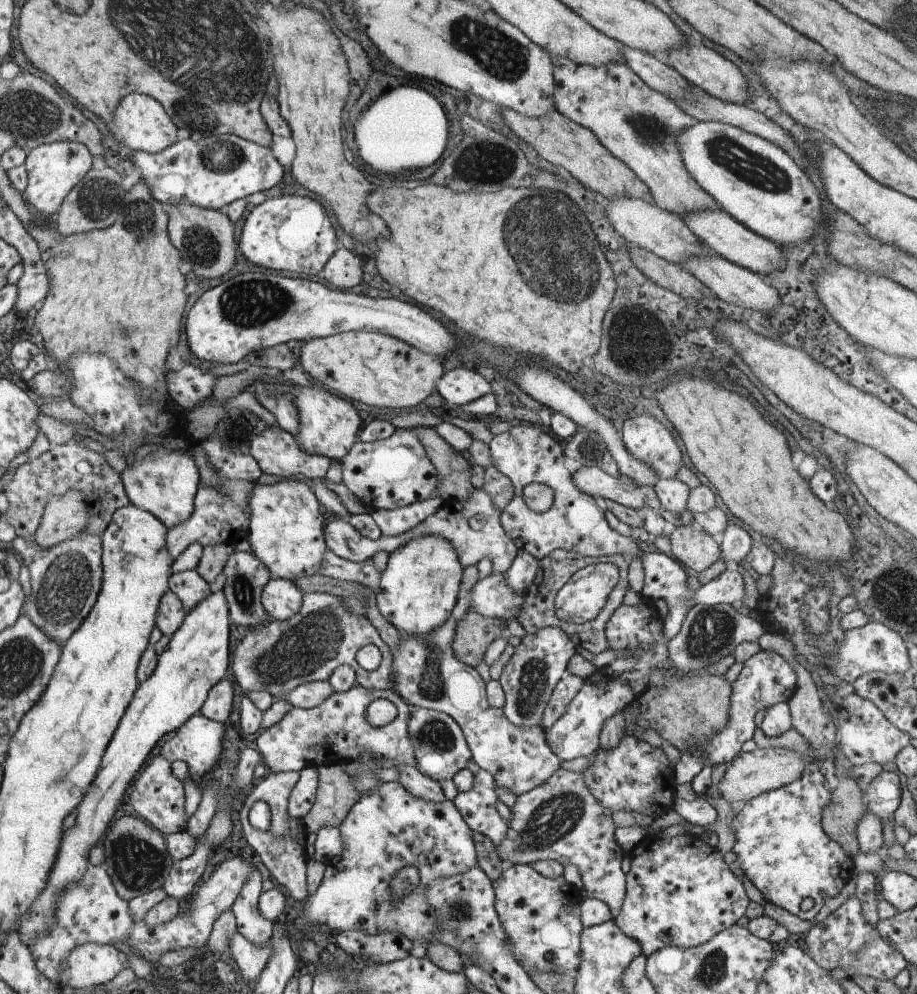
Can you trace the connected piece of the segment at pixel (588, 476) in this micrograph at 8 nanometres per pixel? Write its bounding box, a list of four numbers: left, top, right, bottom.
[574,466,664,512]

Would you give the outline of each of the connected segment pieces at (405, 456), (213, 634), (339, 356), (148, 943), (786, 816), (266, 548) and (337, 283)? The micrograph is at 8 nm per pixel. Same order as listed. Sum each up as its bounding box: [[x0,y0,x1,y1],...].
[[340,427,438,513],[17,590,230,947],[300,331,444,410],[130,857,256,964],[731,762,857,922],[250,480,328,580],[323,247,362,290]]

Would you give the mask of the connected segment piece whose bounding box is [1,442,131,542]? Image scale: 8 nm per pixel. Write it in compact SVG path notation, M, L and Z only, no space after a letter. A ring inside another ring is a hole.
M70 442L52 448L48 454L18 467L12 481L4 489L9 500L9 508L1 515L2 520L14 526L17 536L22 536L28 542L35 542L34 532L38 530L42 521L46 502L54 496L64 496L68 490L84 492L85 498L94 504L83 534L102 534L110 524L113 514L119 508L131 504L126 496L121 474L106 462L104 455Z

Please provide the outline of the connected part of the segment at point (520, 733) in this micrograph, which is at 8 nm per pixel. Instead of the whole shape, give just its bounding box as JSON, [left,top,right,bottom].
[390,592,561,797]

